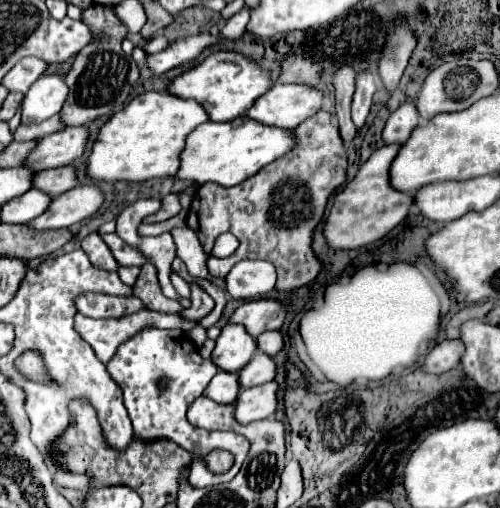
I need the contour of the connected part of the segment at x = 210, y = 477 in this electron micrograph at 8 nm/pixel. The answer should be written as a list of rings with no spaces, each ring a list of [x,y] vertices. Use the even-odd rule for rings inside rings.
[[[147,328],[137,336],[133,336],[129,342],[125,342],[123,346],[119,346],[117,354],[107,364],[107,370],[123,390],[125,408],[133,422],[133,430],[139,438],[143,440],[167,438],[192,453],[194,461],[190,468],[189,482],[193,486],[201,488],[229,482],[239,472],[249,452],[247,438],[235,432],[207,432],[191,426],[185,418],[189,402],[201,396],[203,390],[209,386],[211,378],[219,372],[219,368],[211,360],[203,360],[199,356],[197,346],[191,342],[187,334],[183,334],[181,330]],[[161,378],[167,378],[167,388],[159,388]],[[217,448],[229,450],[235,456],[235,462],[231,470],[227,470],[227,474],[211,474],[211,470],[207,470],[207,466],[204,466],[205,463],[200,458]]]

